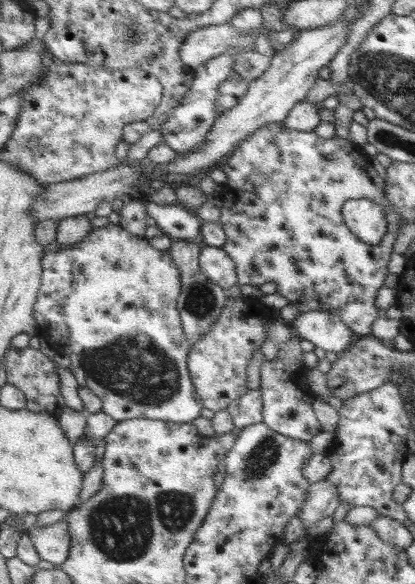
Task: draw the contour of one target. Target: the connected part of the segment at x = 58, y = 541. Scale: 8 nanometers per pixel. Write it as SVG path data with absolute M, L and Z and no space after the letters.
M63 517L54 524L29 529L32 540L43 560L59 567L70 557L72 535L69 532L69 520Z

